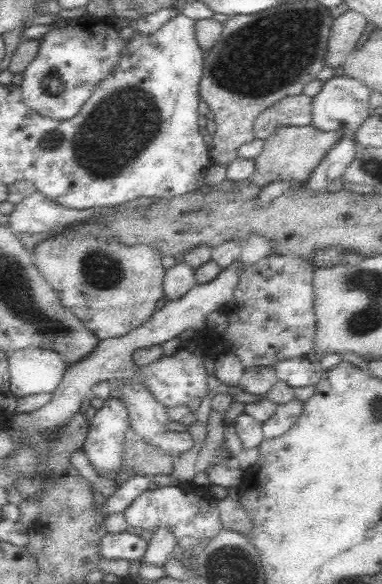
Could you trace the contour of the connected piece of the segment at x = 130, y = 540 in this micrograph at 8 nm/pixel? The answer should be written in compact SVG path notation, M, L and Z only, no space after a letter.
M127 531L107 533L101 542L99 556L107 559L137 560L140 562L149 548L149 540L145 534L137 536L137 534L131 534Z

